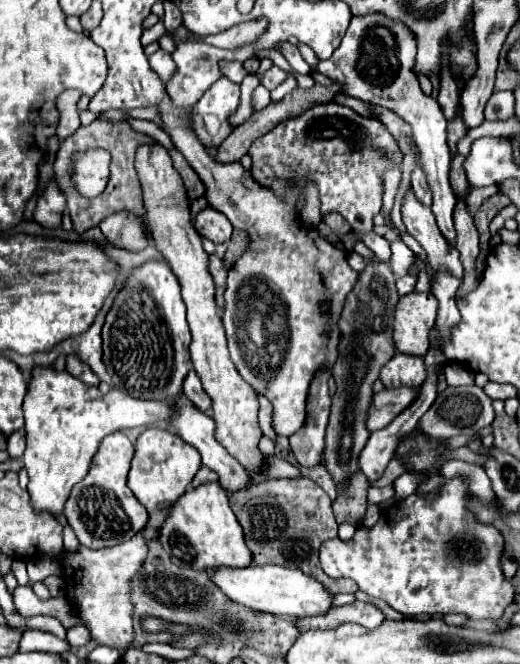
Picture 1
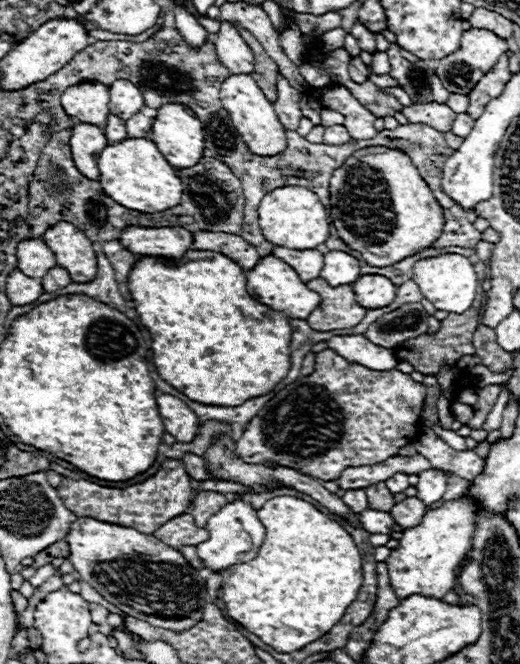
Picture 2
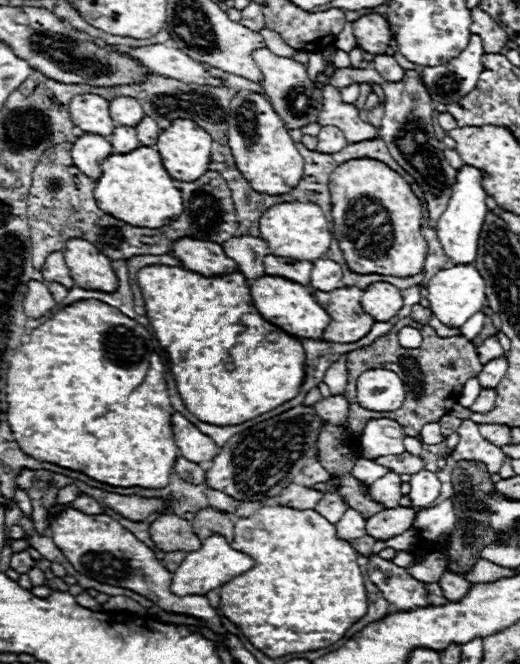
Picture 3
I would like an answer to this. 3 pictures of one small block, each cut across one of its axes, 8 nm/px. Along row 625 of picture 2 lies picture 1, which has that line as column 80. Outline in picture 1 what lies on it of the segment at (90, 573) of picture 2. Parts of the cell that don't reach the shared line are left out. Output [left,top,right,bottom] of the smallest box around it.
[70,148,110,198]

